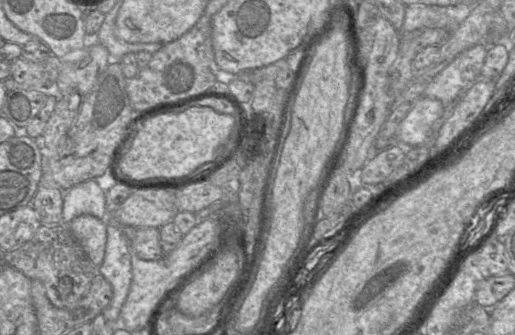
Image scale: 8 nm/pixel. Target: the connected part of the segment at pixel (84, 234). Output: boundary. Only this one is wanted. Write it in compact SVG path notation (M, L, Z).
M84 214L74 218L66 225L93 265L99 267L105 256L107 221Z

